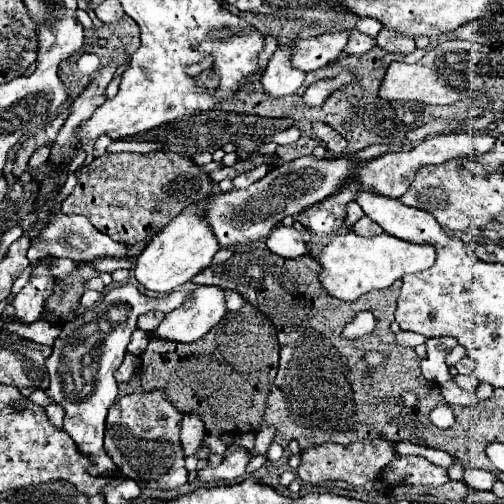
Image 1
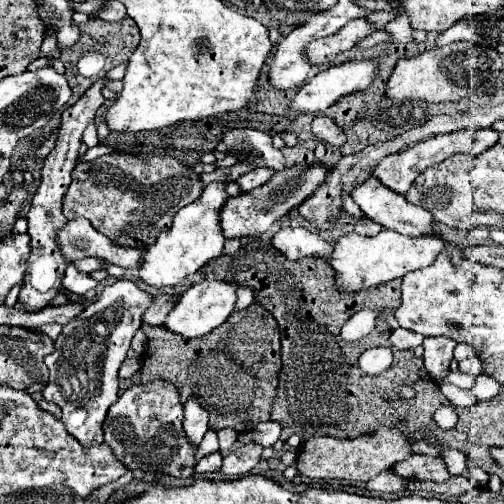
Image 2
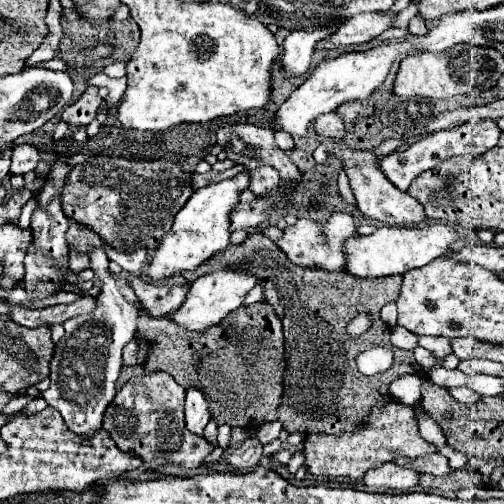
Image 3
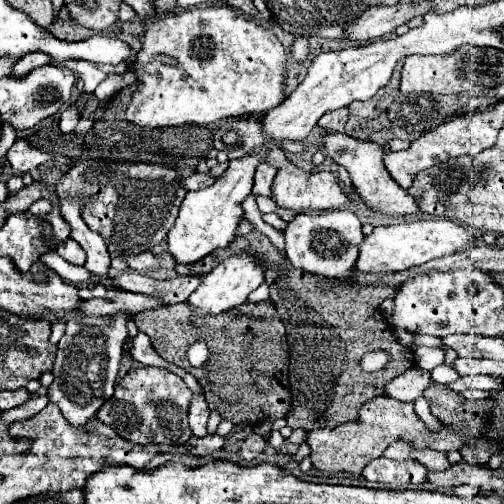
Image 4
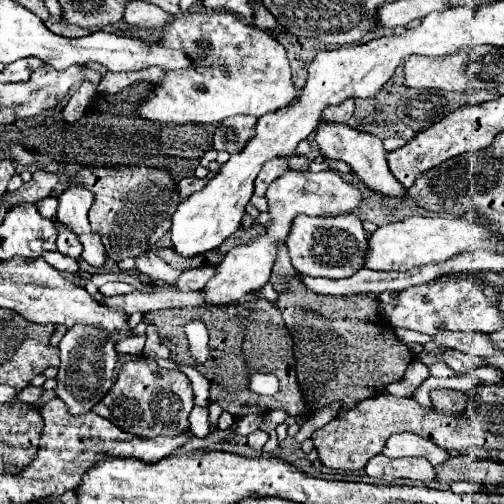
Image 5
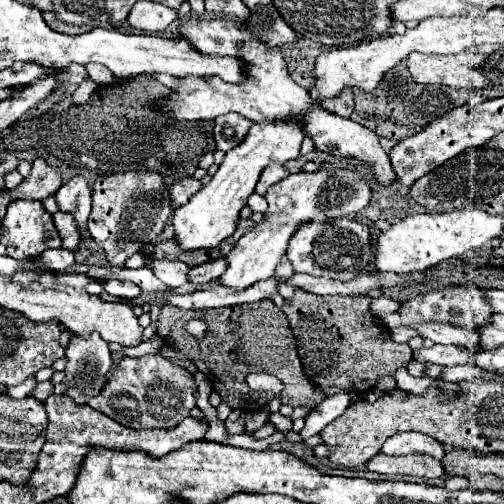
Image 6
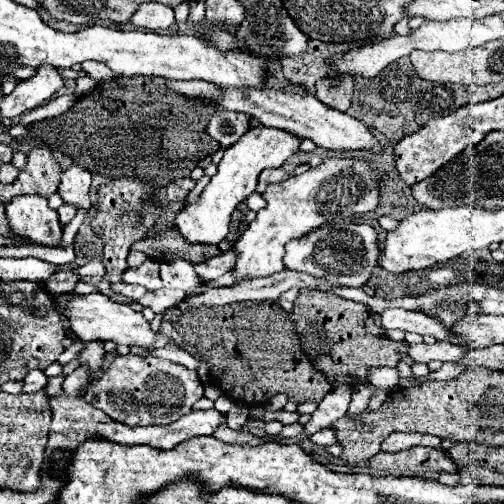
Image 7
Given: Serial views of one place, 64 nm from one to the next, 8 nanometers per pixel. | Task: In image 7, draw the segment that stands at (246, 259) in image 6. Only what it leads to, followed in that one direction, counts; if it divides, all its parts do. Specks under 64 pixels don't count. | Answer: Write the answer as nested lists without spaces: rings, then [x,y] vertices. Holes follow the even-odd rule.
[[[324,158],[320,166],[310,168],[300,176],[290,176],[286,182],[270,184],[262,194],[266,208],[258,210],[256,220],[234,246],[238,252],[234,270],[240,278],[270,276],[284,270],[282,258],[286,242],[298,240],[334,220],[350,220],[352,216],[376,210],[380,206],[380,182],[386,176],[386,172],[374,168],[368,160]]]

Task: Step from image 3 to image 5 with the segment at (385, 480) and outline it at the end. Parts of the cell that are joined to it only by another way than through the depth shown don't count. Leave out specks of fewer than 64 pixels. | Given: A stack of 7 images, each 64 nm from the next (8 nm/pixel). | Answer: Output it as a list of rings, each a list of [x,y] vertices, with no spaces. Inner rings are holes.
[[[378,454],[368,460],[366,474],[370,478],[410,478],[420,480],[424,484],[430,484],[436,480],[436,468],[426,458],[388,458],[384,454]]]

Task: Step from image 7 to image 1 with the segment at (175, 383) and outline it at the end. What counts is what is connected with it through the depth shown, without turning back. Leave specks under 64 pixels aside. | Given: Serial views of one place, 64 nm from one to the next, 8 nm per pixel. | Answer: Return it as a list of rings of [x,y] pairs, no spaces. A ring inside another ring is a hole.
[[[164,390],[126,394],[108,410],[104,448],[106,448],[108,456],[114,460],[114,464],[122,470],[122,474],[136,480],[138,486],[142,486],[142,488],[160,488],[160,490],[178,488],[188,480],[188,470],[184,466],[186,456],[184,456],[182,442],[180,442],[182,416],[184,414],[168,400]]]

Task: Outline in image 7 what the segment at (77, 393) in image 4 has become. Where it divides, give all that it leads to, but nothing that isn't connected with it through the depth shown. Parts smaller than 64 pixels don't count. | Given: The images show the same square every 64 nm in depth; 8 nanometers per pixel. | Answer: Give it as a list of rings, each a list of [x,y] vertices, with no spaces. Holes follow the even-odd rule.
[[[90,342],[86,346],[86,350],[80,354],[80,360],[82,364],[90,364],[92,366],[92,374],[90,374],[90,382],[98,376],[98,368],[102,366],[102,358],[104,358],[104,348],[102,348],[102,342]]]

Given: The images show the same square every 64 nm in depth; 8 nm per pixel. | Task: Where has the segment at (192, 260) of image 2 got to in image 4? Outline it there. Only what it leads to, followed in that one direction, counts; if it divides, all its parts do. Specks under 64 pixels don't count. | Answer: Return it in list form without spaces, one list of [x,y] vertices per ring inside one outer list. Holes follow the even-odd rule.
[[[260,146],[252,154],[246,154],[244,158],[230,160],[228,170],[222,172],[222,176],[218,176],[212,186],[186,194],[186,198],[180,204],[178,218],[172,226],[172,230],[168,232],[168,246],[170,246],[168,252],[174,256],[176,262],[192,264],[192,262],[198,262],[200,258],[208,256],[212,250],[224,248],[230,244],[230,240],[234,238],[234,232],[240,224],[240,218],[244,216],[242,202],[252,192],[252,178],[254,178],[256,166],[260,162],[264,162],[268,154],[270,154],[270,148]]]

